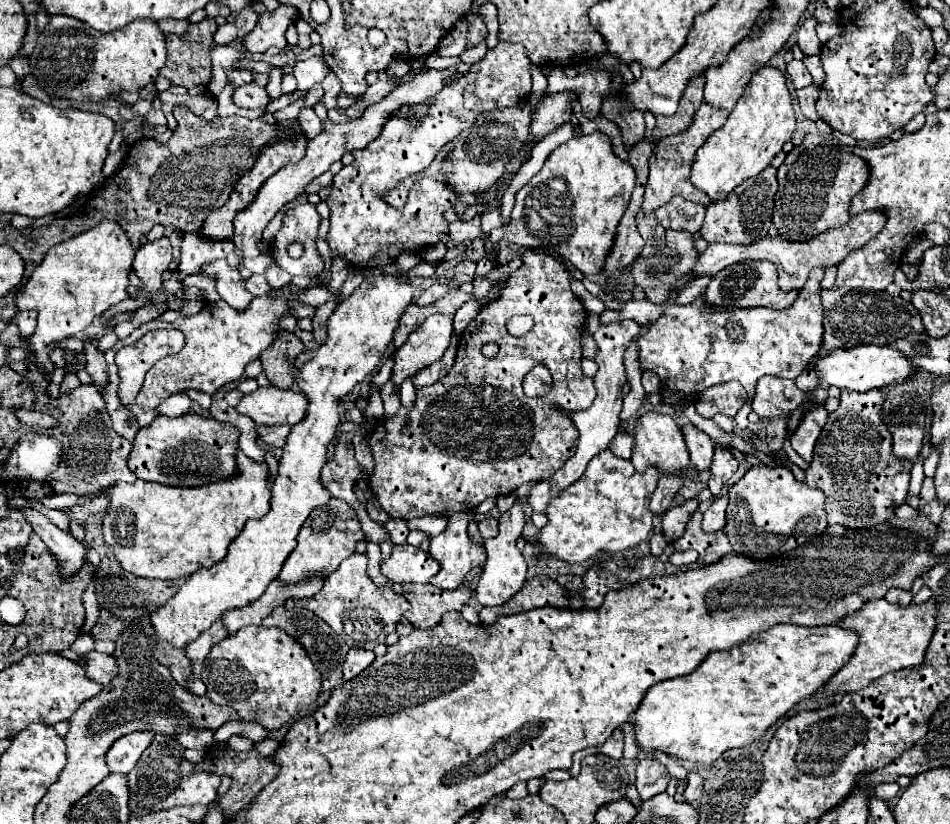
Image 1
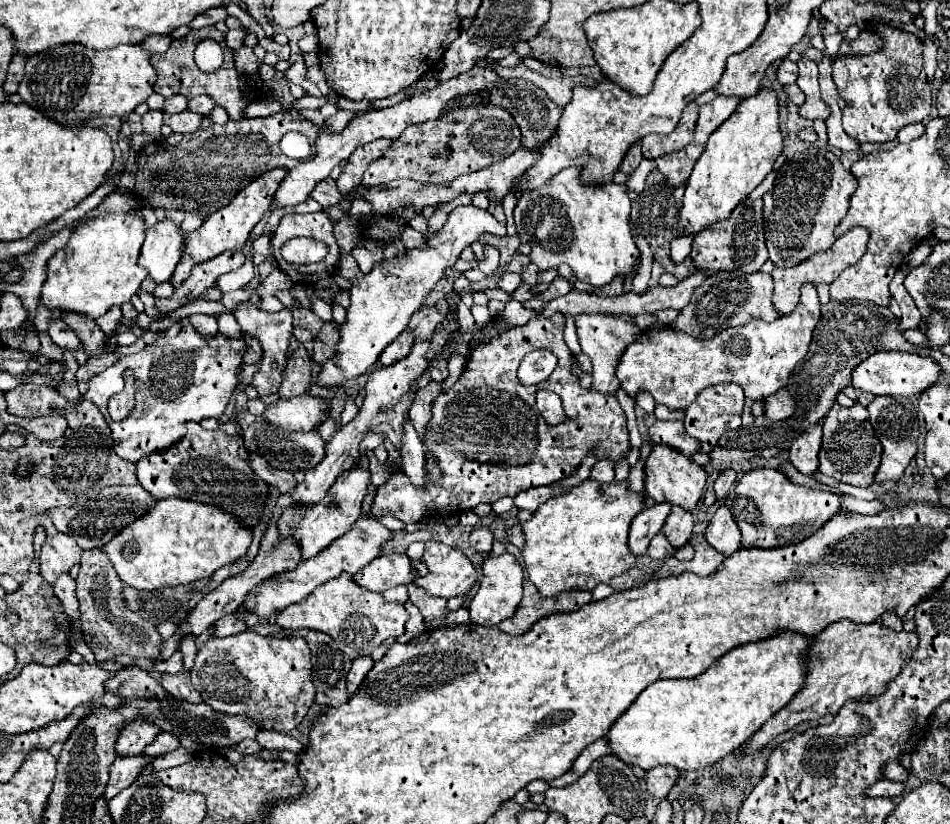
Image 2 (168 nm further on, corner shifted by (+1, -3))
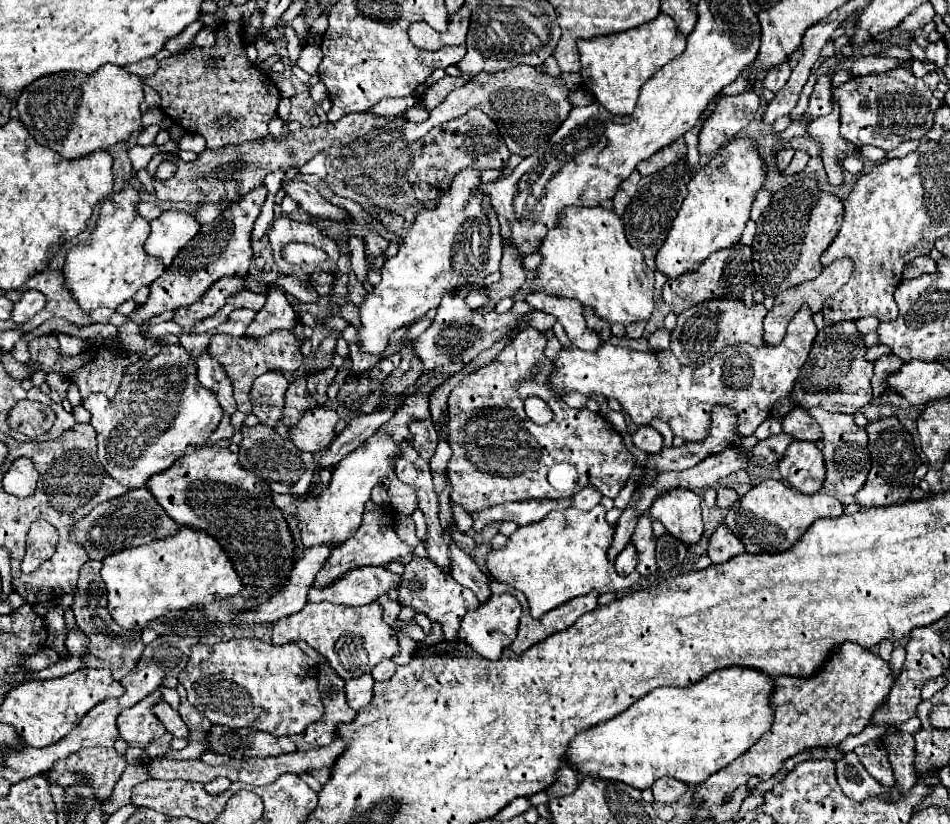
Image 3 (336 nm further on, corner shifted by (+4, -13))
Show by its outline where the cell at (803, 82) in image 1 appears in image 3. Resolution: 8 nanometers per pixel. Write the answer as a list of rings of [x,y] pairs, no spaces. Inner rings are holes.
[[[782,63],[782,65],[778,65],[766,73],[764,87],[778,93],[786,85],[788,79],[790,79],[790,67],[788,67],[788,63]]]

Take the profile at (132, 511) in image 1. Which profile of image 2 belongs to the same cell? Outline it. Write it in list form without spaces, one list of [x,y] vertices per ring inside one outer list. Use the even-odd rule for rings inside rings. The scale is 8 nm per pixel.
[[[171,497],[157,501],[155,509],[127,525],[103,547],[103,553],[123,583],[139,591],[157,591],[209,579],[219,567],[245,557],[251,539],[253,535],[225,511],[213,505]]]

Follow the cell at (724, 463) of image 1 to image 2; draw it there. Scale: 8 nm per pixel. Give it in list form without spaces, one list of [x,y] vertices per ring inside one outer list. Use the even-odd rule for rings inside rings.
[[[723,471],[723,473],[717,477],[717,481],[715,481],[715,493],[717,493],[719,499],[727,495],[727,491],[731,489],[731,485],[735,483],[735,477],[737,477],[735,471]]]

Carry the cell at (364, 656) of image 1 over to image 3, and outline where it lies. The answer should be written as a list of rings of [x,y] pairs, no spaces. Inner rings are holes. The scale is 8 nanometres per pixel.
[[[366,673],[358,679],[346,681],[346,697],[348,697],[348,703],[354,707],[354,711],[358,711],[358,709],[362,709],[364,705],[370,703],[372,685],[374,685],[374,679],[372,679],[370,673]]]

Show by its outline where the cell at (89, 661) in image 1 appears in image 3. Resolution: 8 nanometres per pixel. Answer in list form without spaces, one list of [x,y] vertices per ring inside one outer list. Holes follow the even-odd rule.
[[[160,699],[158,703],[154,703],[152,711],[154,711],[154,715],[162,721],[162,725],[166,727],[168,733],[172,733],[174,737],[182,737],[182,739],[188,737],[188,727],[186,727],[184,721],[180,719],[178,711],[174,711],[166,701]]]

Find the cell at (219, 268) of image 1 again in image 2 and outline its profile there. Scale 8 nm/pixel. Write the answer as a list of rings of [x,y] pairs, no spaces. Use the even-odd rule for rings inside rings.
[[[245,301],[245,303],[241,303],[241,305],[235,307],[233,315],[239,321],[241,329],[245,333],[251,333],[253,337],[257,337],[261,341],[261,347],[263,347],[263,361],[261,361],[259,371],[253,375],[251,385],[255,387],[255,391],[259,393],[259,397],[269,395],[269,393],[277,393],[277,389],[281,385],[283,369],[287,365],[285,353],[287,353],[287,345],[289,345],[289,337],[291,337],[291,311],[285,307],[279,313],[267,313],[267,311],[257,309],[253,303]]]

